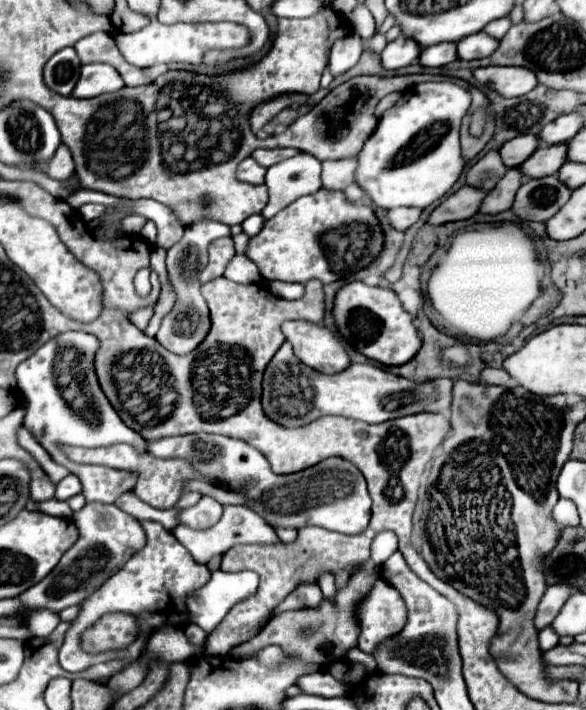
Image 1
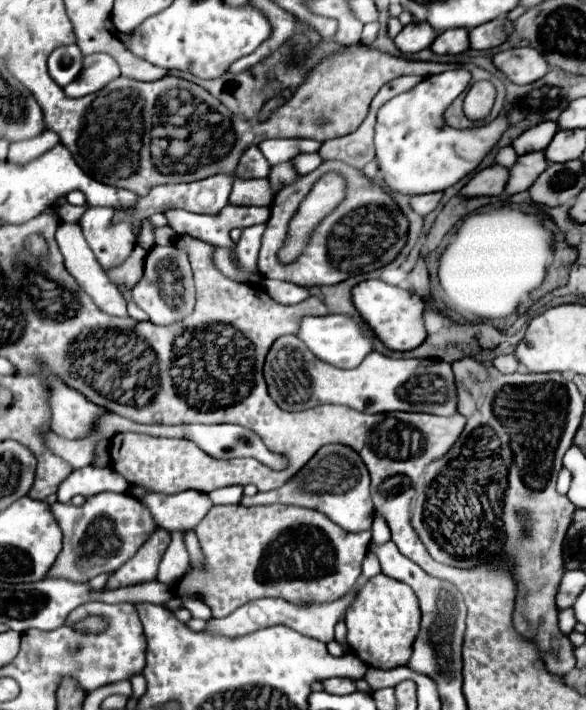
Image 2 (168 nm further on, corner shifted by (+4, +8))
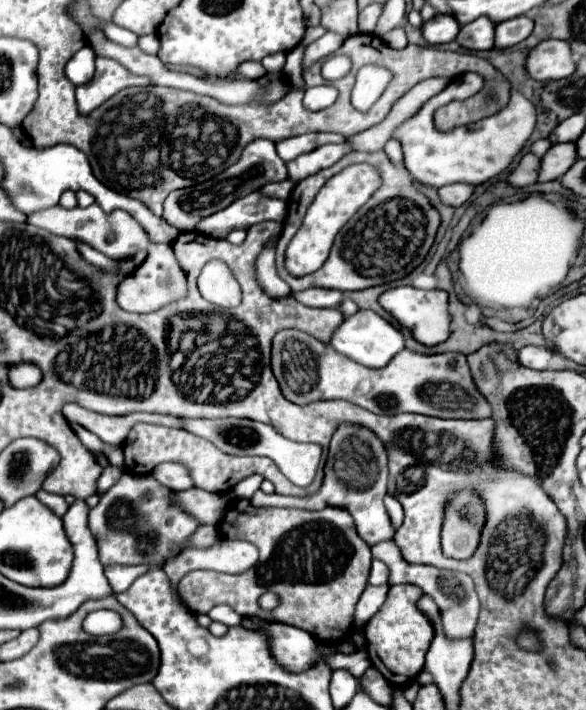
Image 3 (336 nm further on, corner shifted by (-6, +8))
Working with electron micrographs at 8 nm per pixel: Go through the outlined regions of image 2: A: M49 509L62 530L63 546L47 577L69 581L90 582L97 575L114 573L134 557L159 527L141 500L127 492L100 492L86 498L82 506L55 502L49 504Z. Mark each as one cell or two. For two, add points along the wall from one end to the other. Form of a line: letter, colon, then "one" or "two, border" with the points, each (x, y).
A: one

